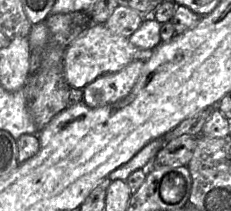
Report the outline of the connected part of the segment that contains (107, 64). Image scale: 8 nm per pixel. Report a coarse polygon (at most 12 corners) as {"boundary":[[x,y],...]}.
{"boundary":[[92,24],[66,48],[64,77],[84,89],[153,50]]}

